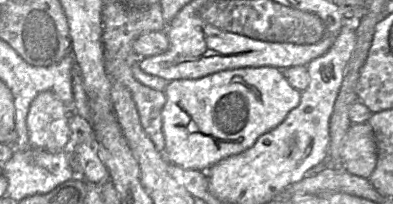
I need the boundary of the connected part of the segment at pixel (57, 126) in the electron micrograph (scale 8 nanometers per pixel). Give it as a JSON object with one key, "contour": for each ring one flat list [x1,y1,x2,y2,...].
{"contour":[[42,91,30,104,26,126,32,148,50,153,67,151,69,119,74,113,55,93]]}

